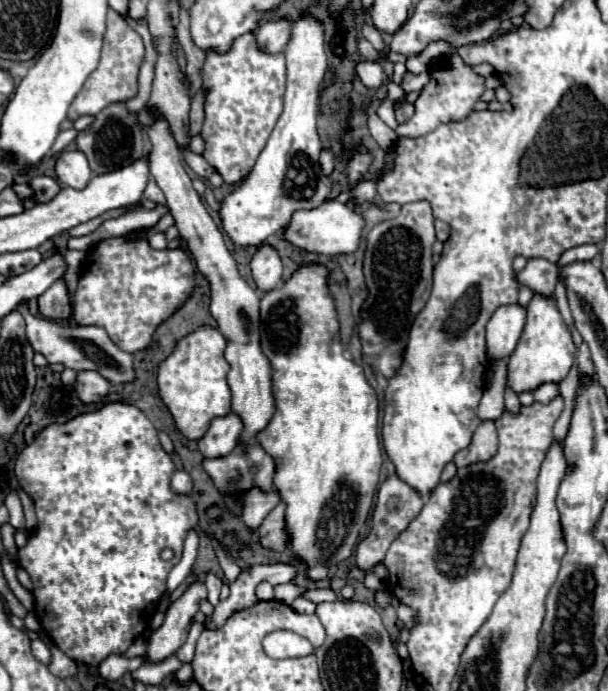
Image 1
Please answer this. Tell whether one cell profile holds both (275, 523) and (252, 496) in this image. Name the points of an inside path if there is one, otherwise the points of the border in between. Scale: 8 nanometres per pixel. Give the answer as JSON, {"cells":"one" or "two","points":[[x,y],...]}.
{"cells":"two","points":[[258,529],[261,526],[263,519],[266,519],[266,516],[280,502]]}

